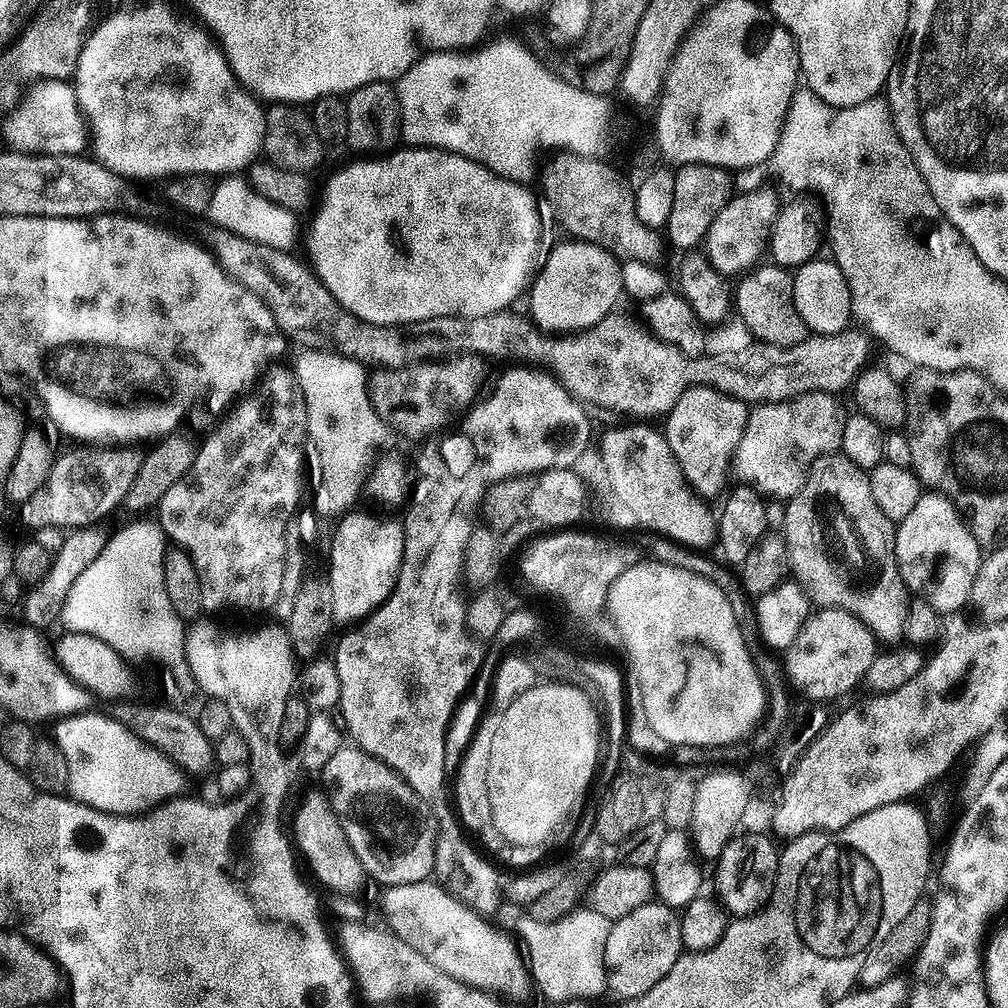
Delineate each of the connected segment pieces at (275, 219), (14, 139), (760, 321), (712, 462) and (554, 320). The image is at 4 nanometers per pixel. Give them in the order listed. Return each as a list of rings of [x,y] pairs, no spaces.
[[[229,174],[215,181],[206,216],[213,220],[216,228],[225,228],[228,232],[271,248],[291,249],[296,238],[296,216],[257,195],[248,180],[240,174]]]
[[[62,80],[33,83],[3,124],[7,147],[17,152],[31,152],[33,156],[78,156],[90,144],[90,128],[76,101],[76,89]]]
[[[771,262],[761,263],[739,277],[740,285],[734,288],[734,312],[748,327],[753,341],[785,348],[802,342],[809,335],[807,325],[795,309],[792,277],[793,273],[789,269]]]
[[[710,386],[688,388],[668,411],[662,424],[664,437],[676,456],[682,474],[697,496],[719,497],[729,487],[728,472],[730,476],[734,468],[736,448],[742,442],[748,425],[749,411],[749,405]]]
[[[577,240],[565,241],[551,250],[545,262],[543,259],[528,290],[529,317],[541,331],[549,334],[578,334],[589,331],[598,322],[607,319],[611,315],[610,310],[623,297],[621,261],[612,252],[608,252],[594,243]]]

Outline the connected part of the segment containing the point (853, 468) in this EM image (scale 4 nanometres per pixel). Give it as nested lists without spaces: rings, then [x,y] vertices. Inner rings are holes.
[[[842,454],[819,456],[810,466],[808,477],[802,486],[802,490],[798,490],[798,494],[794,494],[783,505],[783,509],[784,526],[782,535],[788,547],[788,566],[796,583],[801,584],[804,588],[804,592],[808,596],[809,601],[813,605],[822,608],[837,608],[838,610],[846,610],[850,614],[854,614],[866,627],[871,629],[877,641],[899,641],[904,634],[904,623],[906,622],[906,610],[908,609],[910,593],[905,588],[904,579],[896,565],[896,524],[890,518],[886,518],[886,514],[882,514],[881,508],[878,507],[878,502],[874,502],[874,494],[870,490],[870,482],[868,481],[868,472],[858,467],[854,462],[850,462],[850,458],[846,458]]]

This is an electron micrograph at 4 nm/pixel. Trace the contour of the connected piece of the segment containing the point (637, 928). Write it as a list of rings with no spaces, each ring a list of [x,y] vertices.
[[[649,902],[630,910],[626,918],[611,921],[612,929],[606,941],[605,970],[607,991],[620,996],[621,1001],[633,1000],[650,990],[650,986],[662,982],[670,974],[670,966],[678,962],[685,951],[677,909],[667,904]]]

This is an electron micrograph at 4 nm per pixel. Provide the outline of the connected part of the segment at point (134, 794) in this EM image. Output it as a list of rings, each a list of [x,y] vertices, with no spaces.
[[[96,711],[78,712],[75,716],[57,719],[54,724],[56,726],[54,742],[62,750],[66,766],[70,766],[68,792],[71,799],[103,812],[112,812],[116,816],[138,816],[183,793],[180,791],[184,788],[185,775],[170,760],[161,755],[157,749],[138,739],[125,725],[109,714]]]

